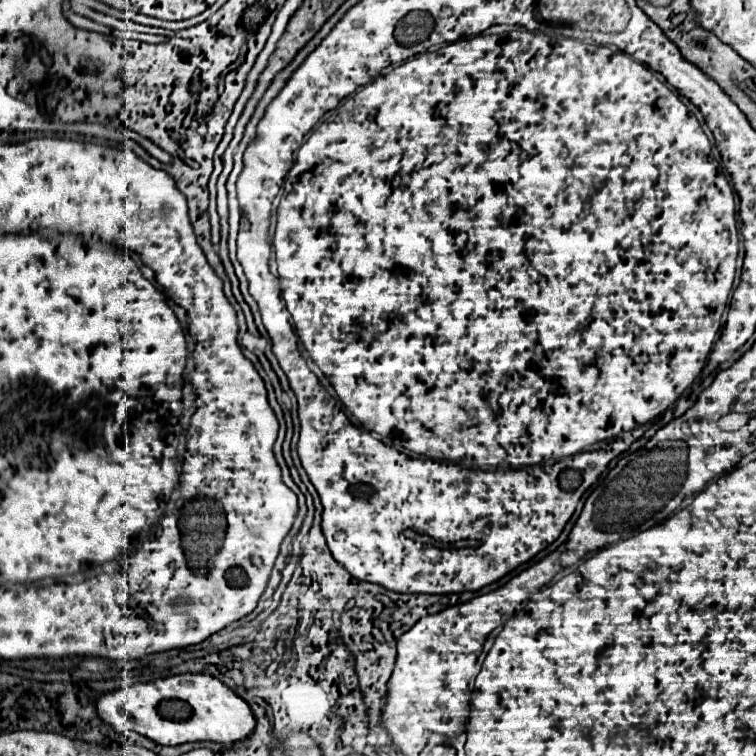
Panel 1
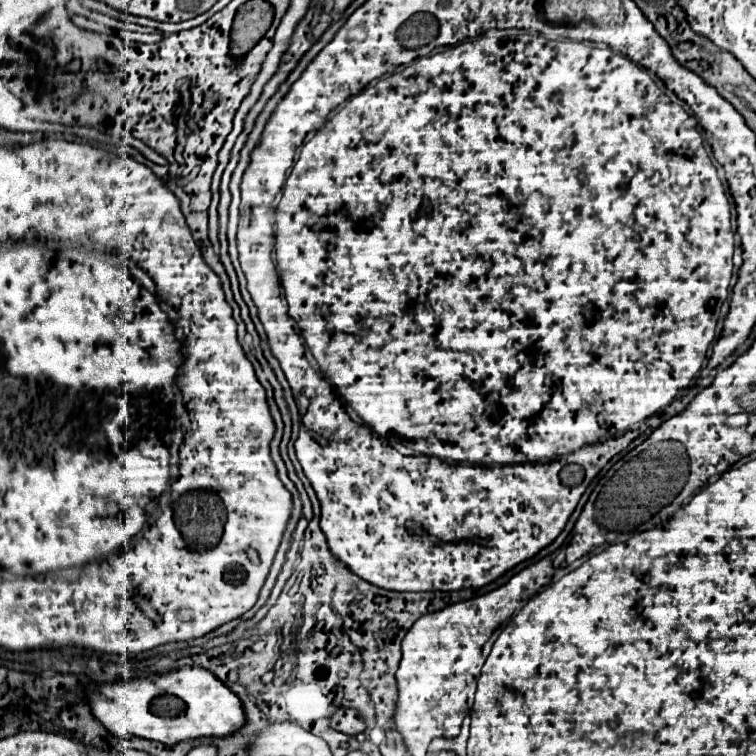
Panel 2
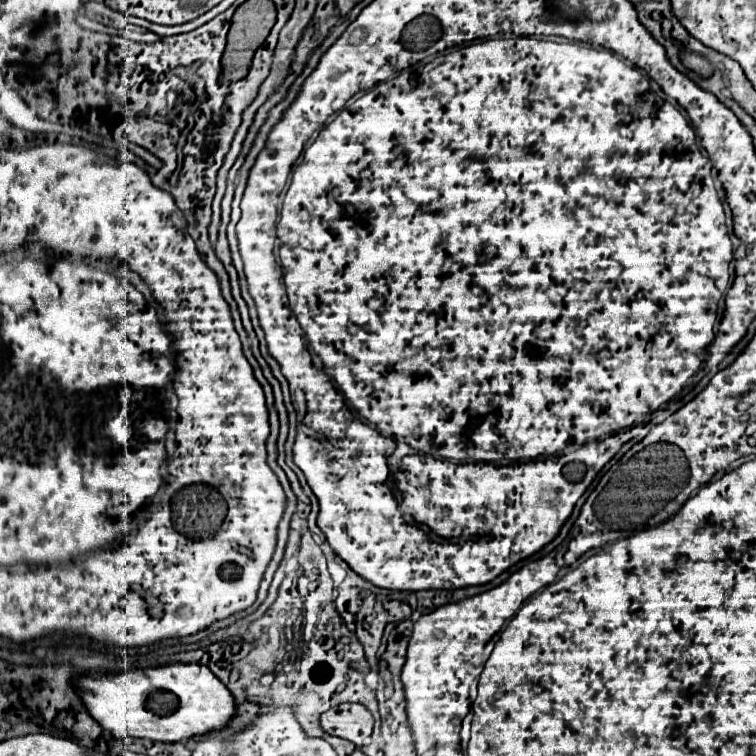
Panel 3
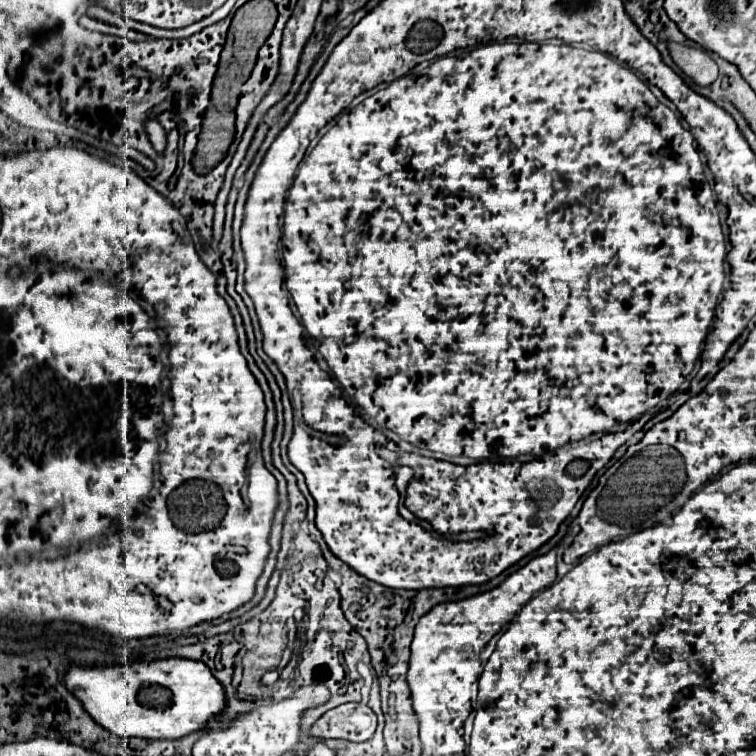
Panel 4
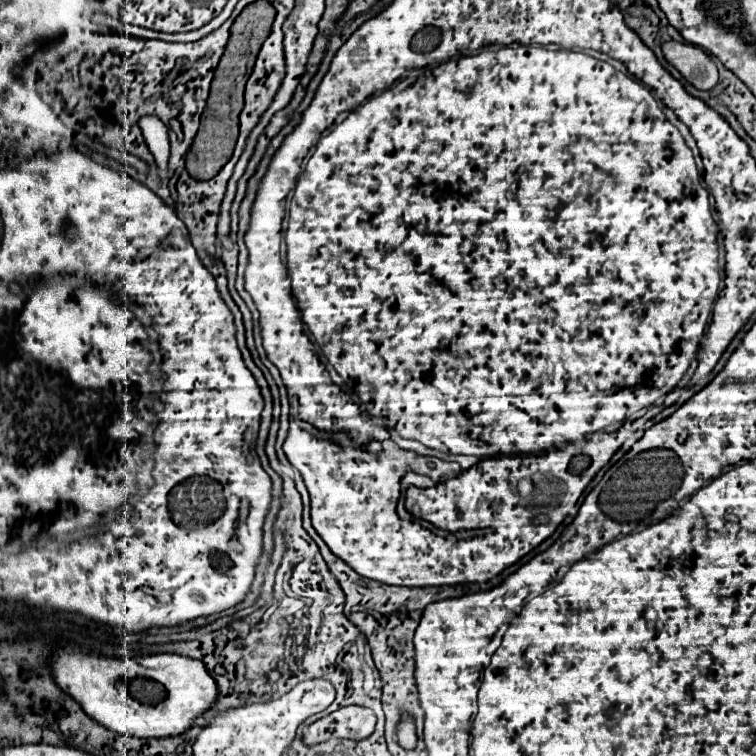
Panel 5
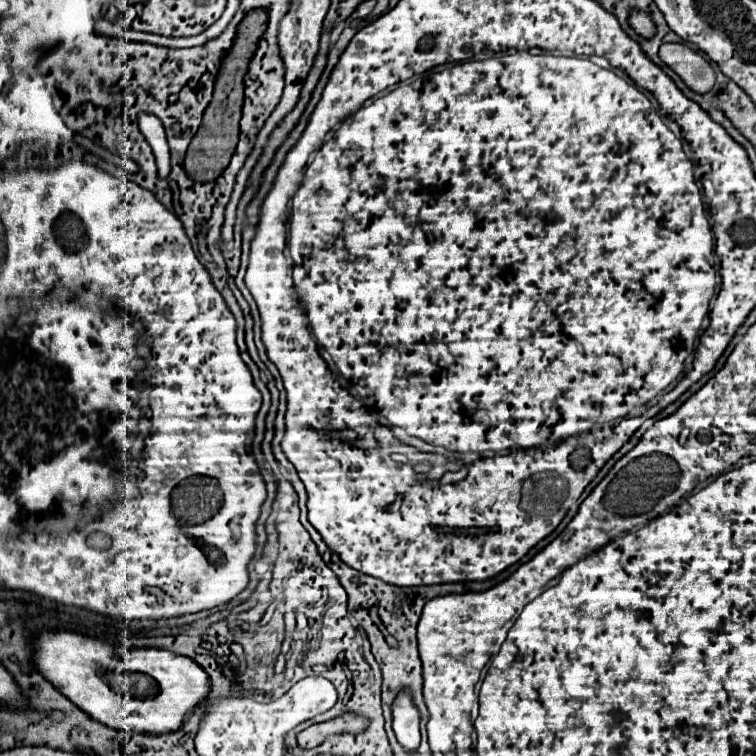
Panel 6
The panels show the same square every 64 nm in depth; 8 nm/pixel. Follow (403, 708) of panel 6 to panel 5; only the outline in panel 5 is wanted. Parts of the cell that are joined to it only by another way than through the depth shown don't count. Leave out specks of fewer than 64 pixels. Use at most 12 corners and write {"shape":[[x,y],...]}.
{"shape":[[404,716],[398,726],[398,742],[404,748],[416,746],[414,722]]}

